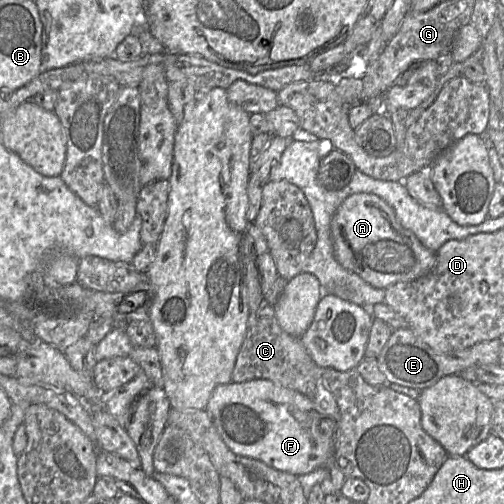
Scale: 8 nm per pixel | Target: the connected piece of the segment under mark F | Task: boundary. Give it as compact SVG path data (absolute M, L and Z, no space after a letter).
M255 379L218 385L212 392L206 411L233 453L260 460L276 470L296 476L304 475L324 466L333 456L334 440L331 443L330 435L325 436L320 430L319 424L323 416L315 409L313 400L271 380Z

